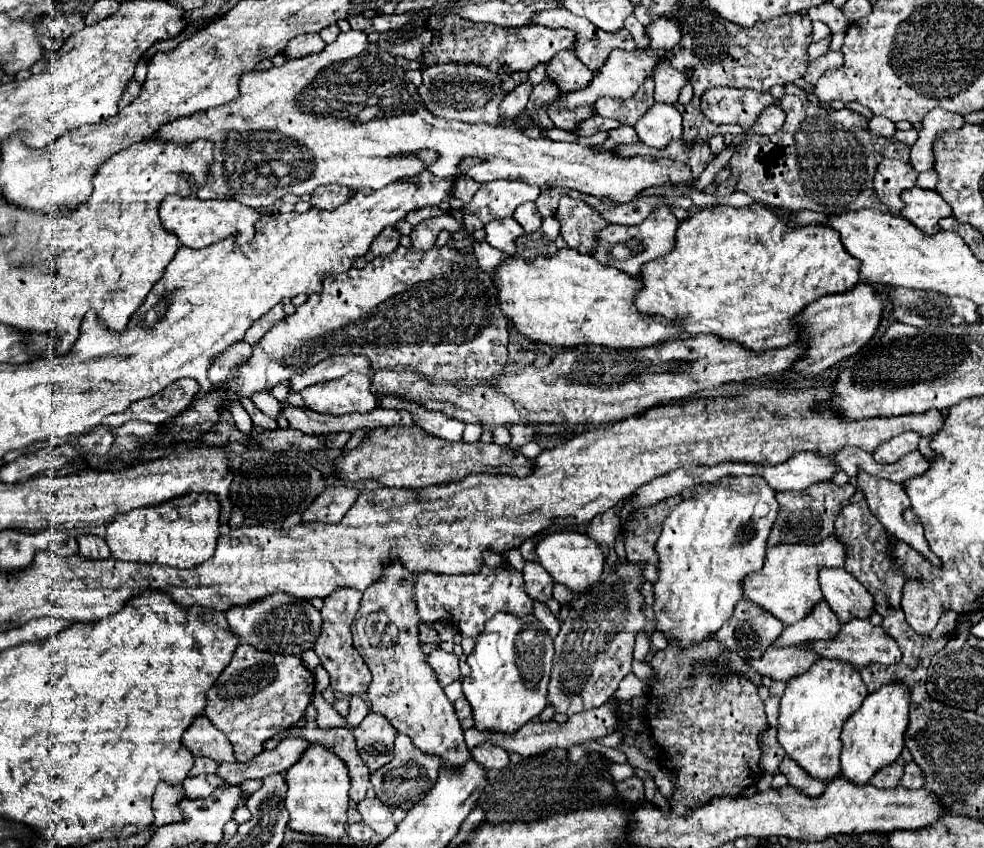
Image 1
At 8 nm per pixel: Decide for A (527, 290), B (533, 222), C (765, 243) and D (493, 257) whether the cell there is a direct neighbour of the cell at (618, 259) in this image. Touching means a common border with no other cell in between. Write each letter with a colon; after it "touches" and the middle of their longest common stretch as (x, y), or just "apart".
A: touches (614, 266)
B: apart
C: touches (665, 253)
D: apart

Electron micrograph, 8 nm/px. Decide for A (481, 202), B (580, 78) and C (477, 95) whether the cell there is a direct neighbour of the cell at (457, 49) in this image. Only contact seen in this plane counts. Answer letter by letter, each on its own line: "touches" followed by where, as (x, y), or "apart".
A: apart
B: touches (558, 52)
C: touches (463, 62)

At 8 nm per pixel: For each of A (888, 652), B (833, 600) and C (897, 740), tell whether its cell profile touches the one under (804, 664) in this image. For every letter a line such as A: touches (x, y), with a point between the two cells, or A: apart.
A: touches (812, 650)
B: apart
C: apart

